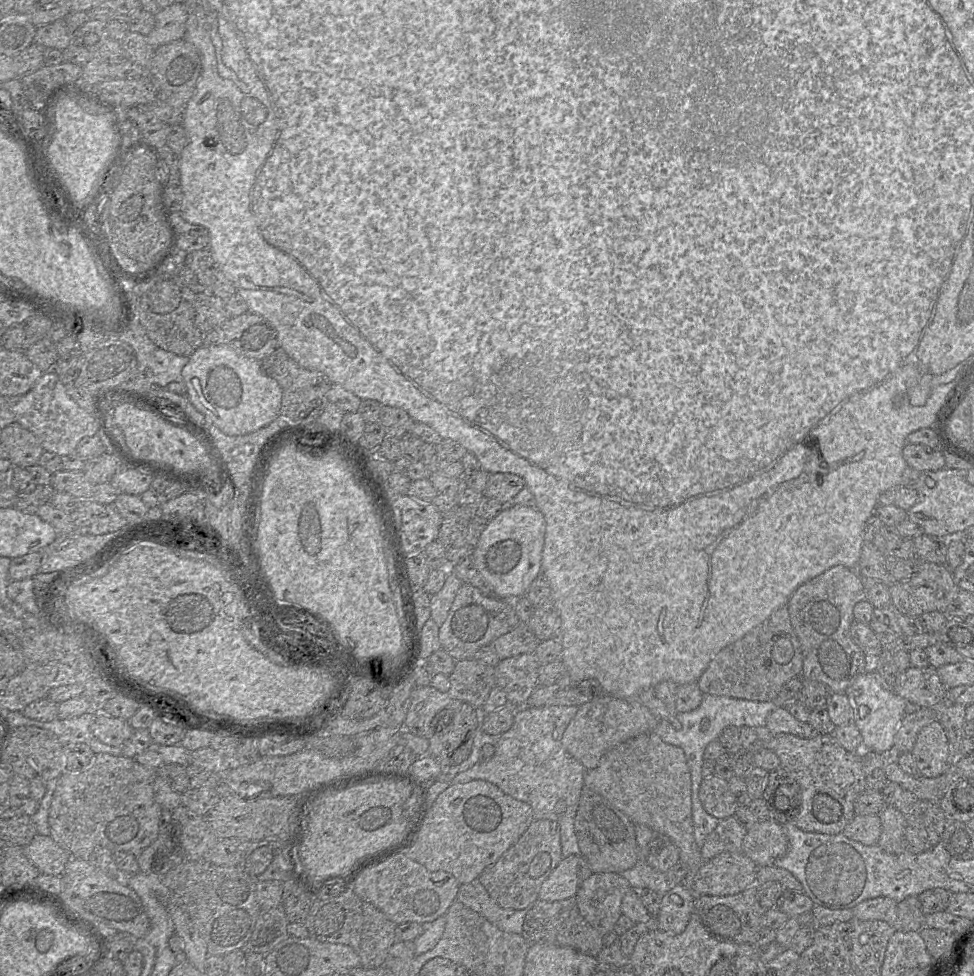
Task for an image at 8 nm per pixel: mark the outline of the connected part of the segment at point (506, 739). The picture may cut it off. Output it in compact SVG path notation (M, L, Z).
M577 705L517 708L513 725L498 737L494 755L453 778L453 784L473 780L492 783L506 795L527 803L532 808L534 820L556 821L560 827L563 857L581 853L575 834L575 816L587 770L567 752L562 743L564 731L578 709Z

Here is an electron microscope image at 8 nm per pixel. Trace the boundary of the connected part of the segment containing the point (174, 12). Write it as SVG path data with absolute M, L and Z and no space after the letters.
M175 2L154 15L154 27L147 35L149 42L158 47L185 37L188 12L182 2Z

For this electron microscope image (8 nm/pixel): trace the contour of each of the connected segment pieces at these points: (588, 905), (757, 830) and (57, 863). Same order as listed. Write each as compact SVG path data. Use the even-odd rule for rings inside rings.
M592 873L582 882L574 898L583 918L605 935L614 932L614 926L622 915L622 900L631 889L621 874Z
M758 821L743 839L741 852L758 867L774 865L789 849L788 837L782 824L774 821Z
M36 834L31 842L23 847L25 856L38 869L40 874L60 876L70 854L61 848L51 836Z

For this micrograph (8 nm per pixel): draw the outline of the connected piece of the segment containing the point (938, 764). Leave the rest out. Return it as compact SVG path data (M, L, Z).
M939 720L919 731L911 752L923 777L939 776L953 765L948 738Z

